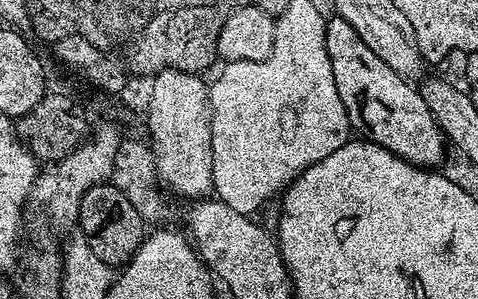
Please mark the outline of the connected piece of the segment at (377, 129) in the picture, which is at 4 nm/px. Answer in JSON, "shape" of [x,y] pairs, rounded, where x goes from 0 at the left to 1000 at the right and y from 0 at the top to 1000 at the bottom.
{"shape":[[[705,57],[684,60],[682,161],[686,191],[695,204],[695,258],[703,268],[703,311],[711,311],[711,338],[720,338],[720,365],[734,428],[747,448],[751,438],[757,448],[751,455],[759,468],[828,512],[845,538],[893,565],[914,562],[918,555],[914,545],[931,525],[933,505],[937,508],[937,482],[931,452],[916,425],[916,408],[904,391],[895,351],[887,351],[881,301],[868,281],[864,291],[858,281],[864,274],[851,254],[833,251],[828,231],[803,217],[803,204],[795,204],[795,191],[787,191],[787,177],[778,177],[778,164],[770,164],[762,137],[753,137],[745,97],[736,97],[728,70]]]}

